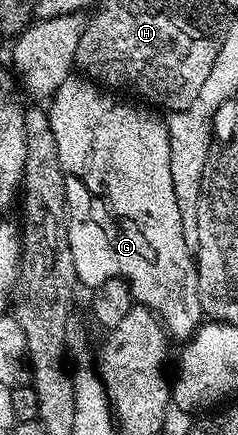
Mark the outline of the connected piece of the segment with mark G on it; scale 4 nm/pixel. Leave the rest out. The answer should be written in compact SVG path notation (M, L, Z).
M71 74L58 86L50 97L47 105L50 130L54 134L54 142L58 142L58 162L62 162L62 174L66 186L66 202L68 203L68 237L70 238L70 254L74 254L74 270L77 281L81 285L95 286L107 280L125 280L128 289L132 291L132 299L144 308L150 309L160 318L165 332L173 341L186 342L193 336L205 319L204 311L198 298L198 270L194 249L186 246L186 234L182 234L182 213L178 210L178 198L174 198L174 180L170 178L170 138L168 125L163 119L155 116L155 111L147 107L135 108L127 99L115 100L111 91L105 90L101 85L85 78L80 74Z

